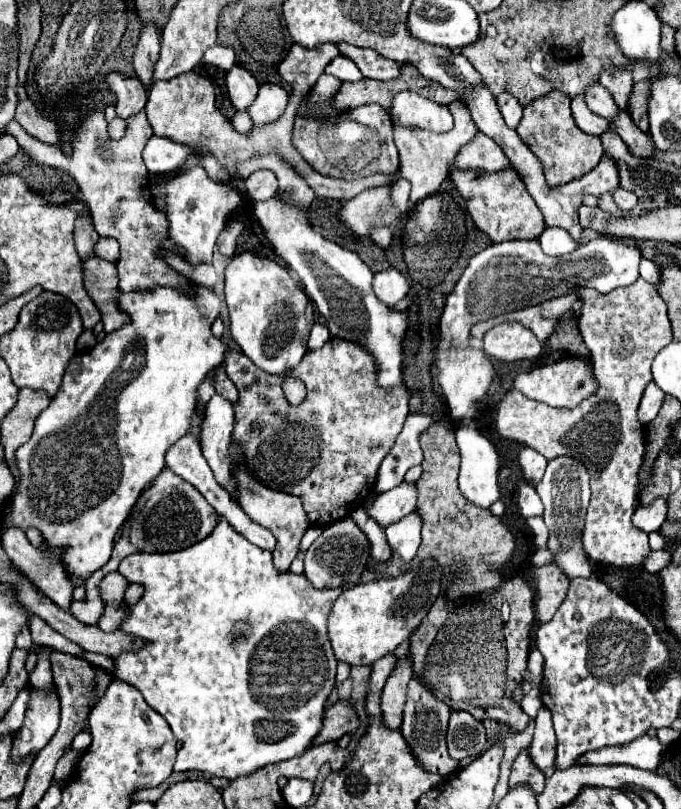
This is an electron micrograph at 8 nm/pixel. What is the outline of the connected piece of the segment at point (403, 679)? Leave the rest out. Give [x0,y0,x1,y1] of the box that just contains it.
[383,658,413,728]

